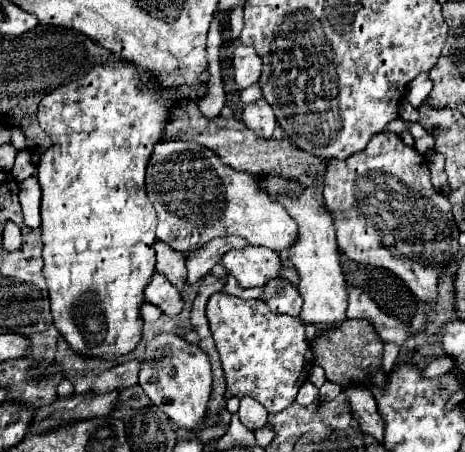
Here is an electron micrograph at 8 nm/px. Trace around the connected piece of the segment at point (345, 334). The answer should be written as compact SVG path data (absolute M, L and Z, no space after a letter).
M346 318L340 326L322 330L310 342L310 348L314 352L314 360L326 370L326 378L340 384L340 386L352 384L352 380L360 380L360 384L384 382L384 374L382 374L382 340L376 334L376 328L364 318L360 318L360 320Z

